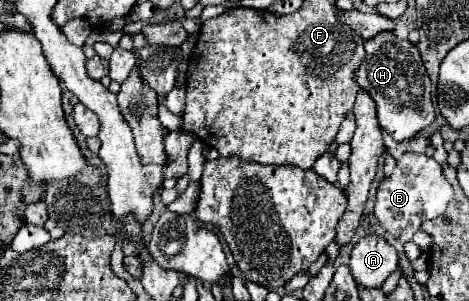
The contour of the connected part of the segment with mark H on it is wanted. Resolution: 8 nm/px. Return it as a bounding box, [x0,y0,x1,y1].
[355,33,435,141]

